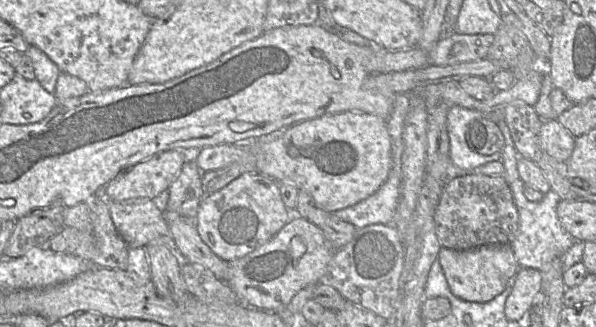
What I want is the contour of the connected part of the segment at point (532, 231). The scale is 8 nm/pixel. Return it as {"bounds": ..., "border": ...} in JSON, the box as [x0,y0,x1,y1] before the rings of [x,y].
{"bounds":[497,137,576,270],"border":[[[511,137],[505,138],[505,146],[502,150],[502,159],[497,160],[503,163],[503,178],[506,180],[512,192],[515,205],[519,212],[519,228],[515,239],[510,244],[514,251],[520,268],[534,268],[542,270],[556,257],[562,257],[576,240],[563,228],[558,215],[557,205],[561,201],[560,196],[554,190],[544,194],[540,202],[531,202],[523,193],[525,183],[521,180],[517,169],[519,154],[514,146]]]}

